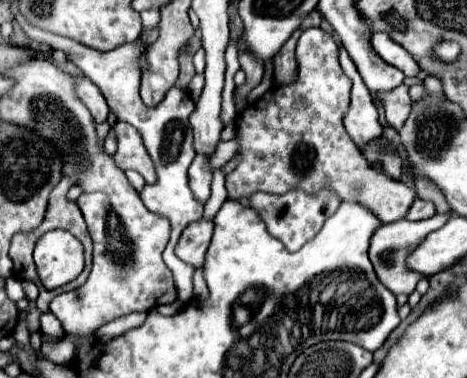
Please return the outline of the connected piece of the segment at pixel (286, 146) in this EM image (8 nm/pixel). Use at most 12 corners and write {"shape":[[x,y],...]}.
{"shape":[[306,29],[298,79],[236,117],[228,199],[330,187],[382,223],[416,191],[342,125],[352,81]]}

